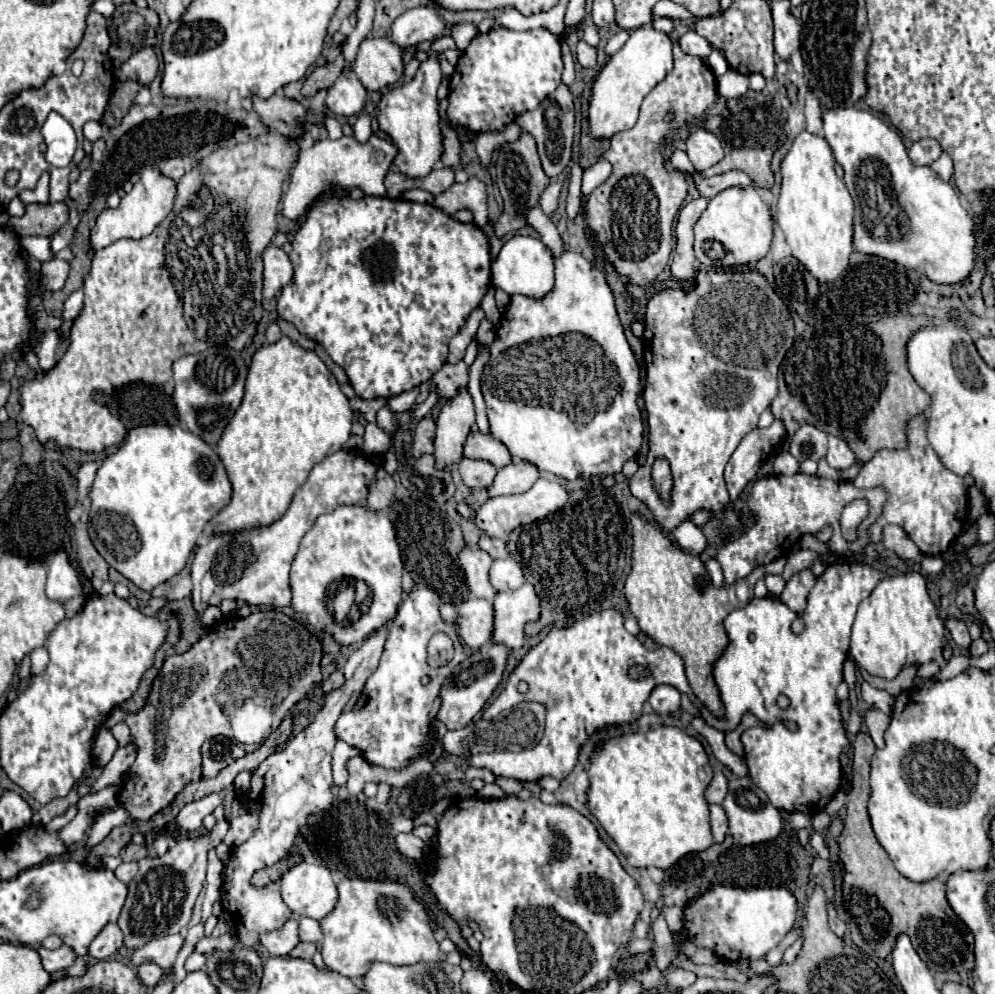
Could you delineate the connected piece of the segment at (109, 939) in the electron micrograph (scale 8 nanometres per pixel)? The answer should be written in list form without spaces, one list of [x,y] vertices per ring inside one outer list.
[[[107,924],[107,928],[103,928],[99,936],[91,942],[89,956],[95,960],[107,960],[113,952],[121,948],[121,944],[123,944],[123,934],[119,932],[119,926]]]

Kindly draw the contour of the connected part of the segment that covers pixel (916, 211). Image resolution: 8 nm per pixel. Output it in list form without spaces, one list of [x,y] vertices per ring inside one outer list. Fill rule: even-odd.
[[[863,108],[823,110],[823,130],[835,160],[845,170],[845,186],[855,200],[853,248],[901,264],[907,270],[917,270],[937,284],[959,284],[967,280],[975,266],[975,224],[969,210],[961,206],[955,188],[943,182],[929,166],[911,164],[899,134]]]

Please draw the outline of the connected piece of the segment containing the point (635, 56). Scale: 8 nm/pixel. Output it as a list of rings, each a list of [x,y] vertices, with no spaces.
[[[637,28],[631,32],[625,46],[611,56],[593,84],[589,102],[591,134],[595,138],[611,138],[613,134],[631,128],[639,118],[643,98],[673,70],[673,42],[665,32],[651,28]]]

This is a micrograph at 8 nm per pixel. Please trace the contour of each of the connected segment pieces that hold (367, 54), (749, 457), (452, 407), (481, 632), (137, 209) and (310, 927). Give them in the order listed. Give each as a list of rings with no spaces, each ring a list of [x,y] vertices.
[[[365,38],[355,58],[355,74],[367,90],[387,88],[403,78],[403,48],[389,38]]]
[[[775,420],[765,430],[753,430],[743,438],[743,442],[737,446],[725,468],[725,482],[731,500],[735,500],[739,492],[747,486],[747,482],[755,478],[759,464],[779,448],[781,440],[783,440],[781,420]]]
[[[461,390],[451,398],[437,416],[435,434],[435,466],[439,470],[451,470],[451,466],[463,460],[465,440],[469,436],[469,426],[475,422],[473,402],[467,390]]]
[[[469,598],[463,604],[459,604],[459,636],[461,640],[473,648],[475,652],[483,646],[489,646],[493,642],[493,618],[495,610],[489,600]]]
[[[144,166],[140,171],[140,180],[133,186],[129,194],[121,198],[121,204],[117,208],[105,208],[97,216],[97,224],[91,230],[91,246],[95,250],[101,250],[109,244],[113,244],[119,238],[145,238],[153,232],[153,228],[167,218],[167,214],[173,208],[177,196],[177,182],[165,174],[157,166]]]
[[[301,918],[299,920],[299,936],[303,942],[313,942],[317,944],[323,938],[323,930],[321,924],[313,918]]]

